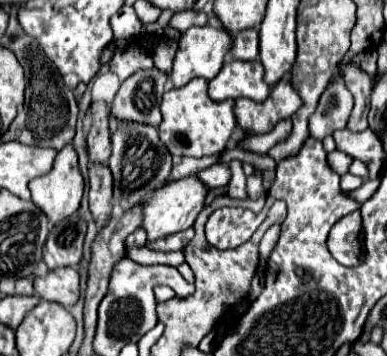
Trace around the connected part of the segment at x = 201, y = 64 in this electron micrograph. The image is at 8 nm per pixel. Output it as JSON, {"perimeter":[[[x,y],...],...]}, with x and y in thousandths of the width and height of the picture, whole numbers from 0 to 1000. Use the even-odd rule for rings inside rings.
{"perimeter":[[[530,70],[530,76],[488,76],[463,110],[457,149],[452,149],[452,166],[447,166],[447,199],[442,199],[447,239],[473,244],[504,216],[525,216],[535,228],[550,222],[566,205],[566,194],[576,188],[576,177],[581,177],[581,154],[597,138],[597,115],[602,115],[602,104],[581,81],[561,81],[561,76],[540,76],[540,70]]]}

